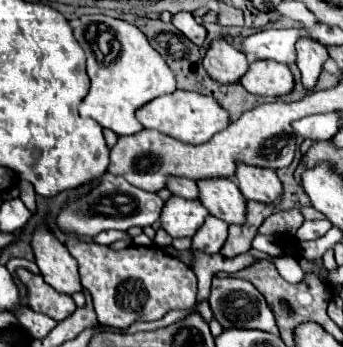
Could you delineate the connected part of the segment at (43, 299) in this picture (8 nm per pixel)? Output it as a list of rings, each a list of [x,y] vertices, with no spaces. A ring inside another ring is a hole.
[[[20,269],[18,277],[28,287],[30,309],[34,309],[38,313],[44,313],[44,315],[48,315],[56,321],[64,321],[66,317],[70,317],[76,311],[76,305],[74,305],[72,297],[52,289],[48,283],[44,283],[44,279],[40,275],[32,275],[30,271]]]

